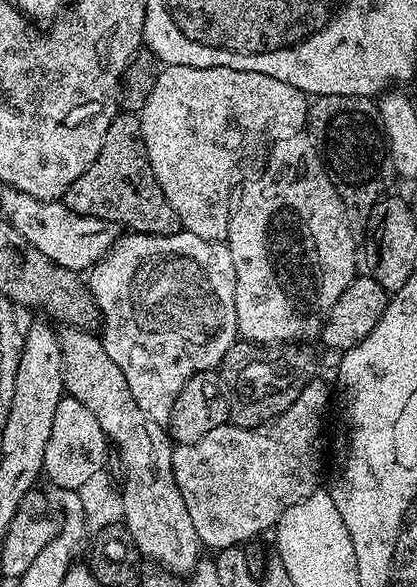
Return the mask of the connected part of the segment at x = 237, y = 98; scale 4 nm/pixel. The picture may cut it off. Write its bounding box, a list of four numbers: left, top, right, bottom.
[139,63,308,243]

